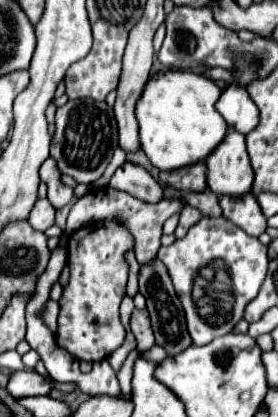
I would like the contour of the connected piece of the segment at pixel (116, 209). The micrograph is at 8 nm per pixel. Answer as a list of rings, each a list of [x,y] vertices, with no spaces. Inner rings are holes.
[[[99,187],[91,193],[87,193],[85,197],[77,199],[71,207],[71,213],[67,217],[67,229],[65,233],[71,235],[77,229],[81,229],[83,225],[91,225],[95,221],[103,221],[103,219],[117,219],[119,223],[123,223],[123,227],[133,235],[135,241],[135,255],[139,263],[147,263],[153,261],[157,255],[157,249],[161,247],[161,225],[165,223],[165,219],[169,219],[171,215],[179,213],[187,203],[183,199],[163,199],[157,205],[149,205],[145,201],[139,201],[137,197],[131,197],[123,191],[111,189],[111,187]]]

